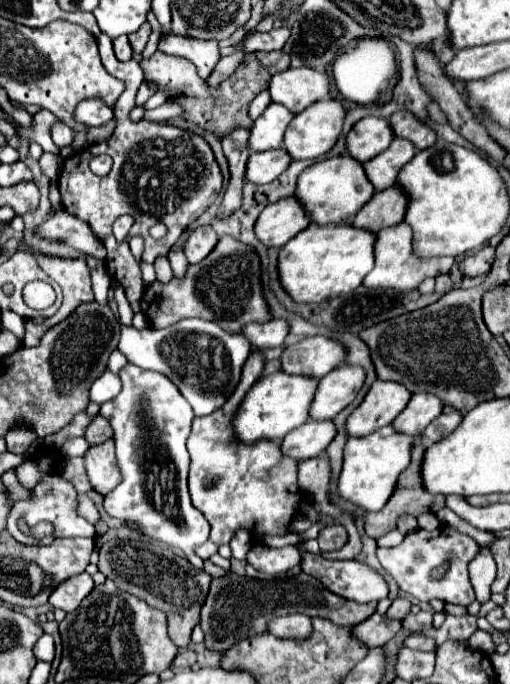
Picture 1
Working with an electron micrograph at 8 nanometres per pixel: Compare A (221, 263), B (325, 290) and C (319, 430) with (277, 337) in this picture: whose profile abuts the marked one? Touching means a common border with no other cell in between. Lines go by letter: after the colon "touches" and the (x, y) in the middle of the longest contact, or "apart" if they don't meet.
A: touches (256, 321)
B: apart
C: apart

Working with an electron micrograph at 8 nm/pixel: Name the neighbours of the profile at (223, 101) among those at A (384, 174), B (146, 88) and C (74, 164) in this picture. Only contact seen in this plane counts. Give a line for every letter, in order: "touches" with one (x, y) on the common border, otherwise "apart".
A: apart
B: touches (152, 81)
C: touches (142, 70)

